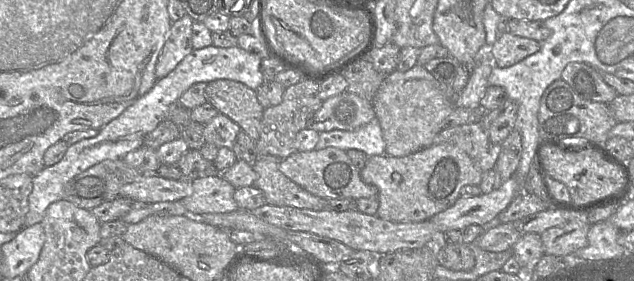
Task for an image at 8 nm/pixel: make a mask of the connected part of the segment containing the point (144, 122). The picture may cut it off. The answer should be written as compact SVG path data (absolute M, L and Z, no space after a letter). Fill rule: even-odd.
M211 45L198 50L194 49L172 72L158 79L150 91L100 129L97 136L70 145L58 163L45 166L39 174L33 177L33 190L29 195L29 211L25 217L24 227L41 223L47 208L52 203L65 199L66 186L74 177L104 160L123 159L127 153L143 146L145 137L164 119L167 119L170 106L194 84L229 79L242 82L256 90L264 81L261 61L260 56L248 52L238 45L229 48Z

